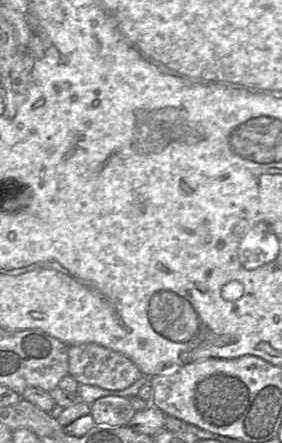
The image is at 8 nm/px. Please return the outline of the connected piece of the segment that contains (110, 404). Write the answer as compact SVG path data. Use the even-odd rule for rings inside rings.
M101 397L90 407L92 417L97 425L126 426L136 413L128 397Z

